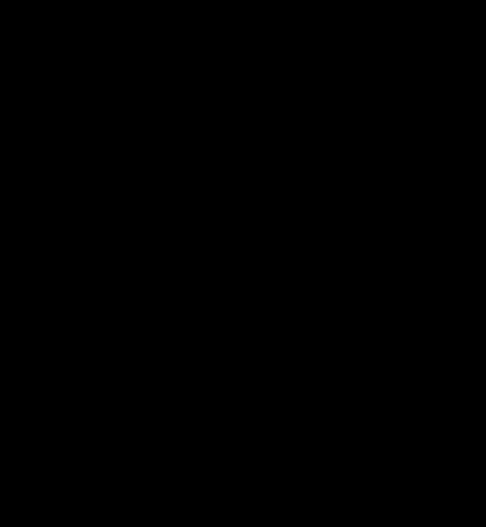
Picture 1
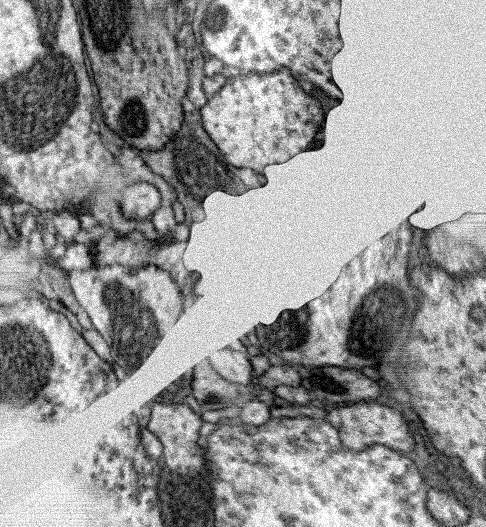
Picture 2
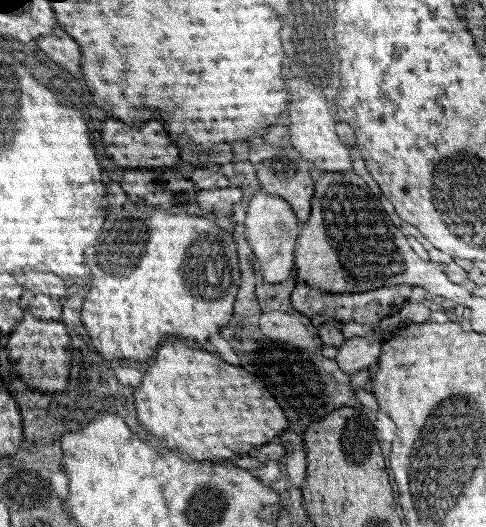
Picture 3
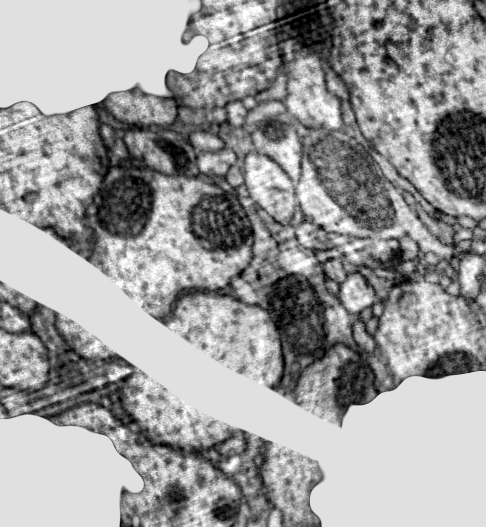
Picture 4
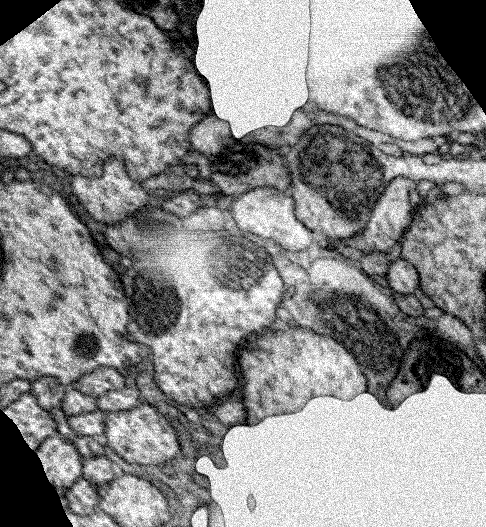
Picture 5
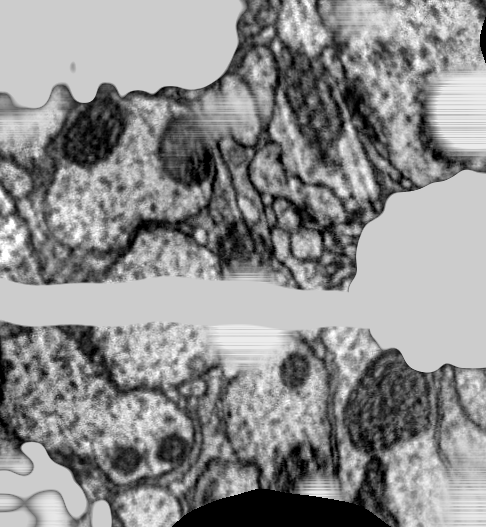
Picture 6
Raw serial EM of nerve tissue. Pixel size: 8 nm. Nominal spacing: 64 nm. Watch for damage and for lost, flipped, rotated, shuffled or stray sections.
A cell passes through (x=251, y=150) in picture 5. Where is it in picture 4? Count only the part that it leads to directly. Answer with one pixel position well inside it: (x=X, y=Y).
(x=277, y=138)

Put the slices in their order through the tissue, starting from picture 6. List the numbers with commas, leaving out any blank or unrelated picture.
6, 2, 4, 3, 5

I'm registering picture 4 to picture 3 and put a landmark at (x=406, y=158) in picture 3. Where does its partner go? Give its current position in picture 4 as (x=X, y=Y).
(x=404, y=119)

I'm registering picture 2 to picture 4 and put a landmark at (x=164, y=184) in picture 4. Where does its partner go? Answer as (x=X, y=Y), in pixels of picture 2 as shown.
(x=333, y=356)

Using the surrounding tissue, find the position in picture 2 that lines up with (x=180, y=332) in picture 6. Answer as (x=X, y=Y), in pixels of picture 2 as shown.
(x=245, y=129)

